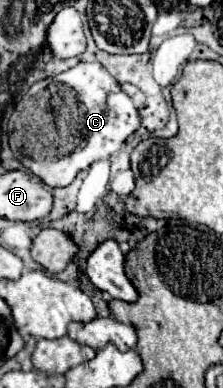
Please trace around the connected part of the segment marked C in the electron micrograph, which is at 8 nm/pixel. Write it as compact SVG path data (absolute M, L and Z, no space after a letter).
M79 63L65 73L45 79L45 87L49 91L55 129L59 133L61 157L25 159L23 151L23 155L17 155L17 159L49 187L67 187L75 179L75 175L87 169L93 161L105 159L119 151L123 141L141 125L139 111L135 109L131 97L121 91L119 83L107 73L101 63Z

